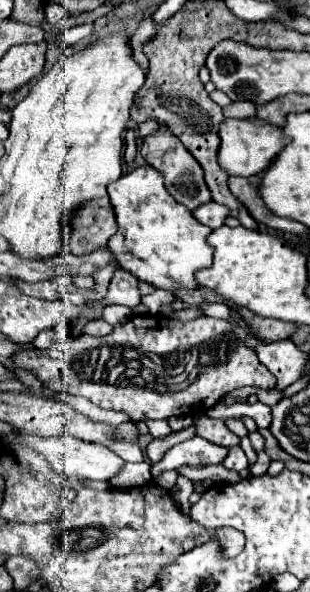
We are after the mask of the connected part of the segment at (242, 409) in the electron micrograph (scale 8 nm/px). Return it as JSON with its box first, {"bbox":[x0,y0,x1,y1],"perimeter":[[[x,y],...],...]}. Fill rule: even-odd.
{"bbox":[235,401,271,427],"perimeter":[[[257,401],[253,405],[235,403],[235,417],[251,417],[259,427],[269,427],[271,425],[271,407],[261,401]]]}

